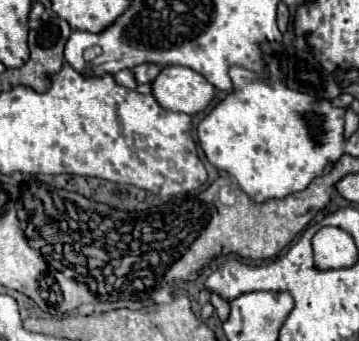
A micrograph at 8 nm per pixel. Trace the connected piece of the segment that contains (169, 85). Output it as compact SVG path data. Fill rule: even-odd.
M168 65L152 81L152 95L164 109L194 115L212 101L214 87L188 67Z

